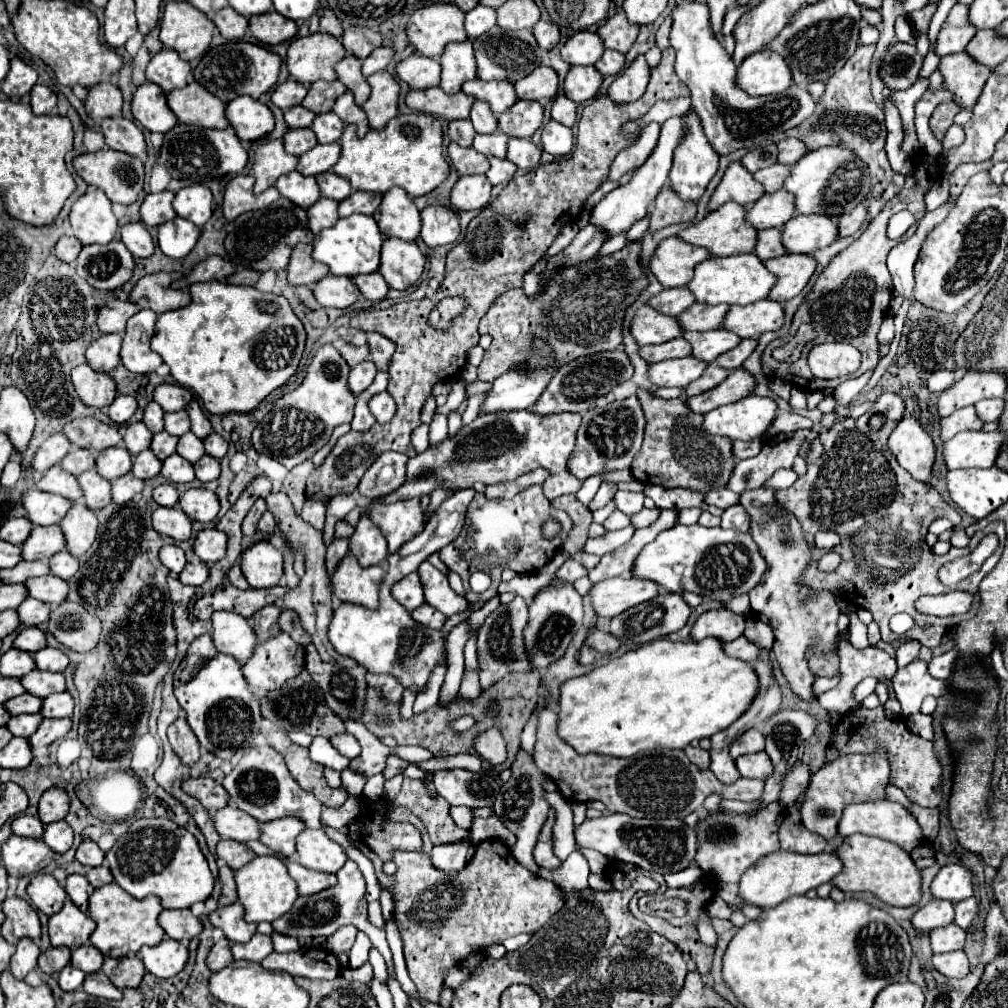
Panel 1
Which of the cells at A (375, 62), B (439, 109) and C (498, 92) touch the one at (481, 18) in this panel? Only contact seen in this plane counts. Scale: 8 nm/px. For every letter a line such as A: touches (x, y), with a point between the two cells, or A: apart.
A: apart
B: apart
C: apart

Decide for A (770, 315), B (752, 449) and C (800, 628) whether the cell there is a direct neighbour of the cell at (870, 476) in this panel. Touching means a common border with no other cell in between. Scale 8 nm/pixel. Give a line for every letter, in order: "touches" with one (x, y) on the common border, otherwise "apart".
A: apart
B: apart
C: touches (806, 542)

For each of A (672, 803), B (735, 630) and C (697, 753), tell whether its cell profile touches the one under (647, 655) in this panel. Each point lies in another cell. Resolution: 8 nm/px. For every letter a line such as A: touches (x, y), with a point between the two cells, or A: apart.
A: touches (607, 754)
B: touches (709, 636)
C: touches (689, 744)

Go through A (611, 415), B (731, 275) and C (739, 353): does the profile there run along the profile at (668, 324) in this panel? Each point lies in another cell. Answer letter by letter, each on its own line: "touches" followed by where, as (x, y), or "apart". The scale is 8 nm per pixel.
A: apart
B: apart
C: apart

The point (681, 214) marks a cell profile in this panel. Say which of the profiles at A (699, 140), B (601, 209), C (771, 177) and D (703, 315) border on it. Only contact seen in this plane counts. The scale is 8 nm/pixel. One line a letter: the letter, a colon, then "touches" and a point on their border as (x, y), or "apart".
A: touches (678, 197)
B: touches (656, 197)
C: apart
D: apart

